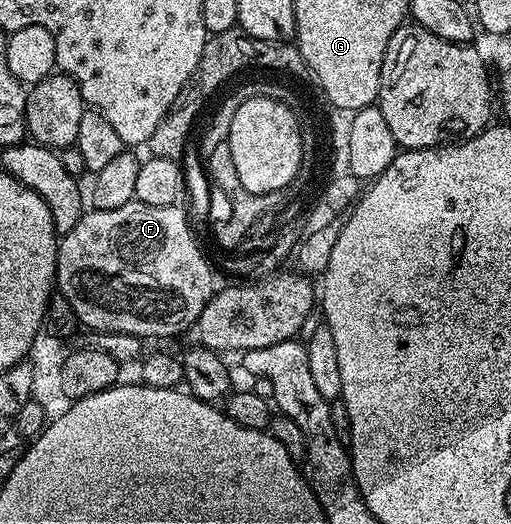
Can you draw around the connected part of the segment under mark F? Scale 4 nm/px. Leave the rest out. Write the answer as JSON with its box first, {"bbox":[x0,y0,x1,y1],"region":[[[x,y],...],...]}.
{"bbox":[56,200,215,338],"region":[[[139,200],[128,202],[116,210],[90,210],[72,226],[72,230],[66,236],[61,237],[58,245],[58,270],[56,273],[56,288],[64,298],[71,304],[72,310],[77,316],[77,323],[94,328],[95,333],[99,332],[123,332],[133,336],[149,338],[149,336],[174,336],[177,332],[185,333],[190,325],[200,318],[200,310],[209,302],[215,294],[214,272],[210,269],[210,264],[206,261],[206,256],[202,253],[202,248],[198,245],[198,240],[194,237],[194,232],[190,229],[190,220],[182,213],[183,209],[178,206],[148,206]]]}

